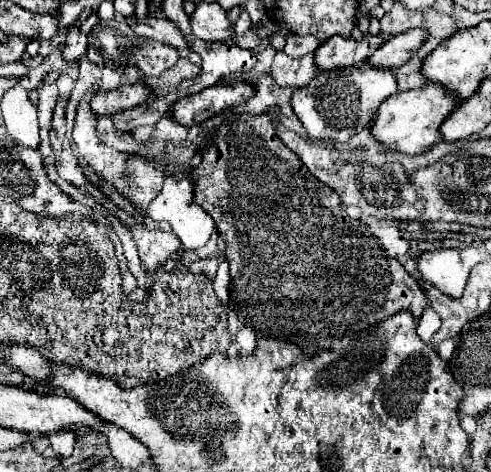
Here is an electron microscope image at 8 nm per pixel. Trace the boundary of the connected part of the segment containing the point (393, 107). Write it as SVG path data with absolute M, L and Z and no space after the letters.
M429 82L417 90L397 92L381 104L371 132L377 140L381 140L389 148L401 150L409 156L417 156L417 154L425 152L427 148L431 148L433 144L443 140L439 126L453 112L457 102L459 102L459 98L451 90L443 88L441 84L433 84L433 82Z

